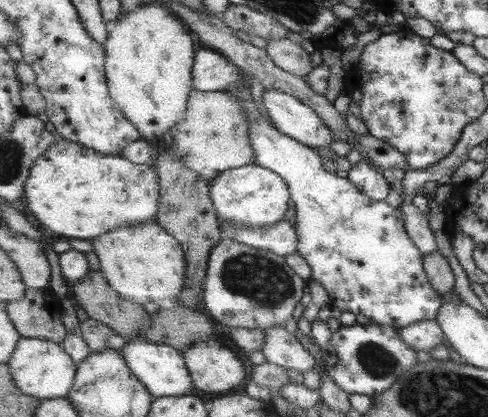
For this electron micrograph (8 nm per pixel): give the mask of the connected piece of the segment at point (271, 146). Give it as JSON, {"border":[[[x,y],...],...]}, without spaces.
{"border":[[[242,82],[229,93],[240,98],[245,112],[249,115],[249,138],[252,139],[256,152],[255,164],[277,172],[289,184],[291,199],[296,206],[298,252],[307,259],[313,270],[311,281],[325,287],[333,300],[333,306],[341,312],[351,311],[355,315],[364,315],[369,322],[398,329],[417,322],[437,320],[445,296],[433,287],[432,280],[428,278],[424,266],[424,252],[408,235],[405,214],[401,207],[392,207],[387,201],[371,199],[348,177],[325,171],[322,156],[318,151],[285,135],[274,123],[270,125],[265,120],[255,106],[256,100],[247,82]]]}

